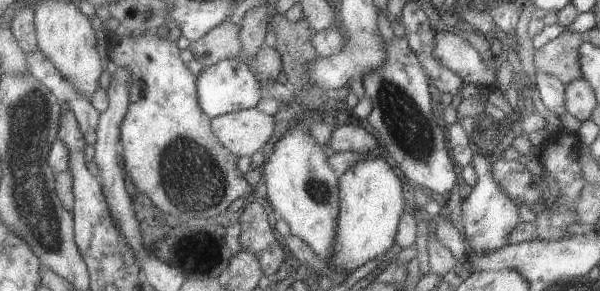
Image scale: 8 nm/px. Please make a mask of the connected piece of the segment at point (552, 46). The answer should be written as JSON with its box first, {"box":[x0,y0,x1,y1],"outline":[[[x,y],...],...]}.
{"box":[533,29,583,85],"outline":[[[565,29],[553,40],[540,44],[533,54],[535,70],[555,76],[563,85],[581,79],[577,48],[581,46],[583,40],[581,33]]]}

